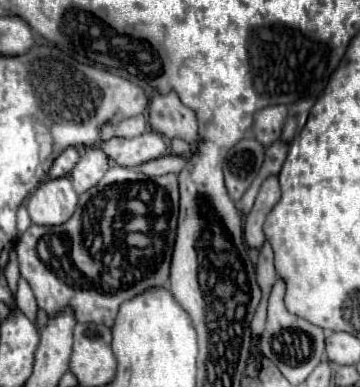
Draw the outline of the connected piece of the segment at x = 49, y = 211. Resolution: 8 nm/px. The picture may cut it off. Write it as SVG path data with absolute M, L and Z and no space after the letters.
M54 178L38 186L38 190L28 200L28 214L34 224L40 226L58 226L64 224L76 210L78 194L72 190L72 182L68 178Z

